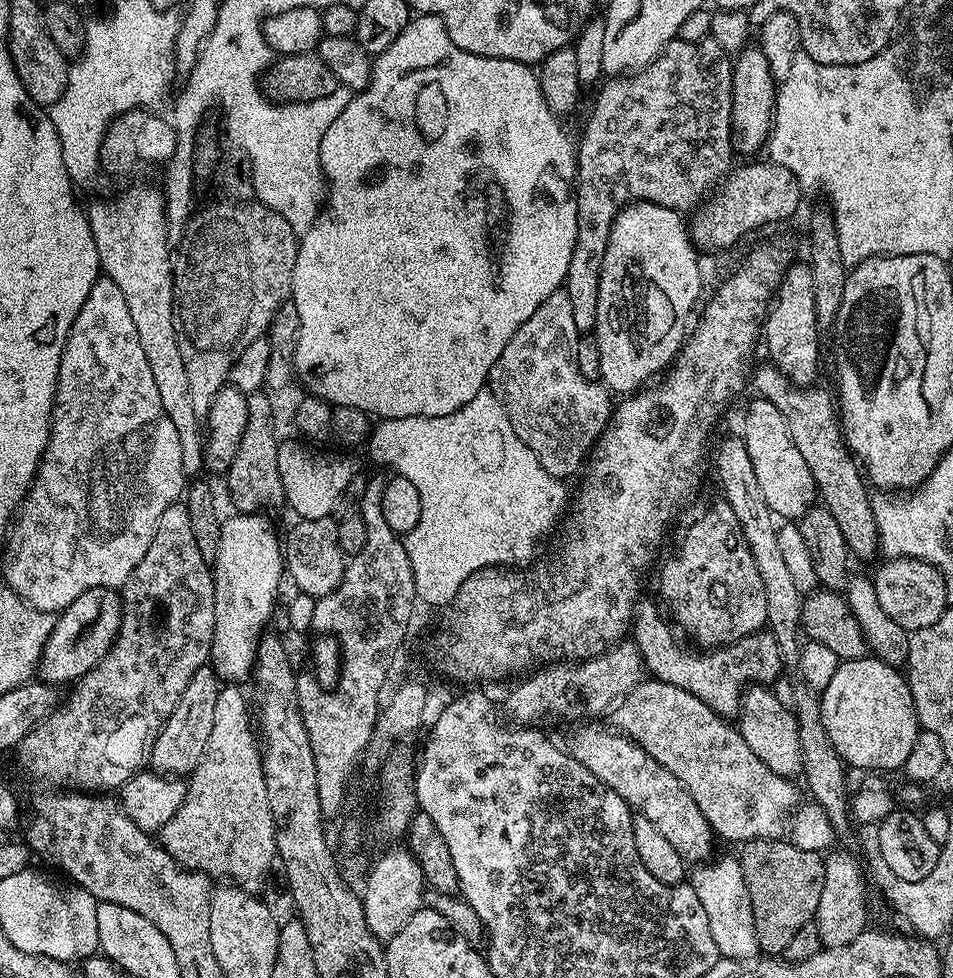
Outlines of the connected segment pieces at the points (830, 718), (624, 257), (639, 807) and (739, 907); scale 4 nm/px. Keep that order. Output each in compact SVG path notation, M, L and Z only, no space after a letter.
M865 654L856 660L846 660L840 662L834 673L834 678L830 679L826 688L819 693L820 709L822 710L822 726L826 726L826 734L830 734L830 742L834 742L834 750L838 750L840 757L844 759L845 765L856 768L885 768L886 771L892 772L903 769L906 758L910 758L910 749L914 746L914 738L922 730L919 720L916 718L916 707L914 698L910 694L910 686L906 679L905 673L895 664L888 664L885 660L877 658L872 654Z
M638 200L625 206L612 223L606 258L602 258L594 335L600 351L600 380L613 393L632 394L647 385L655 372L663 373L671 365L684 345L690 328L688 315L700 296L700 260L685 217L680 216L675 208Z
M596 722L584 723L588 724L582 725L572 736L572 757L582 762L582 766L586 766L594 778L614 790L614 794L621 796L635 813L654 822L654 826L658 826L658 831L671 842L674 850L678 850L684 861L707 861L713 855L714 833L702 810L698 810L698 802L690 798L686 786L682 786L682 782L678 782L678 778L674 778L666 766L650 758L650 754L646 754L646 750L642 750L642 746L635 744L628 736L616 730L607 732L606 729L599 728Z
M735 855L724 856L721 860L709 859L690 872L690 883L694 894L698 894L698 902L702 902L702 910L706 910L706 918L710 922L710 935L714 938L714 946L718 946L721 957L726 960L745 960L751 956L761 955L758 946L758 934L754 930L754 906L750 906L750 890L746 890L746 882L742 874L742 866Z

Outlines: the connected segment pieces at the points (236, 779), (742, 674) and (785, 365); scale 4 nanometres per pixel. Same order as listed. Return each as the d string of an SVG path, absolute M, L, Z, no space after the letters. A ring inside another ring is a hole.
M228 682L218 694L218 703L214 706L214 727L210 730L210 739L206 750L202 750L202 762L187 777L188 790L178 814L166 822L158 833L158 842L172 857L185 868L199 870L213 878L228 876L237 888L245 888L250 893L263 893L264 883L268 880L268 871L272 863L277 863L276 827L272 821L270 802L266 798L266 778L262 748L257 735L252 734L254 720L248 717L248 700L244 697L243 687Z
M641 599L637 603L630 629L631 639L644 659L647 675L653 680L678 686L678 690L686 690L694 694L694 698L702 698L702 702L706 702L706 706L710 706L710 710L719 716L739 717L740 700L745 687L753 684L772 686L785 671L786 657L771 632L761 630L738 642L726 644L723 648L687 648L684 645L685 637L670 623L665 609L657 604L652 600Z
M789 263L780 288L769 307L762 325L762 344L768 347L767 359L790 382L812 386L820 372L820 336L818 314L814 312L814 274L807 263Z

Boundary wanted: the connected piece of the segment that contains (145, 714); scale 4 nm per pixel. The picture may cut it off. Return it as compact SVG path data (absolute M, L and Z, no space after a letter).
M177 502L166 506L162 513L162 518L158 518L158 526L154 538L150 542L150 550L142 554L142 562L134 566L130 578L124 583L122 589L122 599L124 601L124 613L120 629L116 635L116 640L110 646L110 650L90 670L81 680L75 681L71 685L72 697L65 699L41 724L35 724L14 749L16 760L20 763L20 768L28 776L33 776L36 780L45 780L45 785L56 790L87 790L93 794L104 794L109 790L119 790L124 783L135 774L141 771L149 763L152 755L152 747L158 738L158 734L166 726L170 714L174 714L174 706L178 706L178 698L182 698L182 690L186 690L186 685L190 683L190 678L199 668L205 667L209 663L212 655L212 639L214 638L214 582L212 581L212 568L209 561L202 558L202 550L198 550L198 542L194 542L194 530L190 530L190 514L188 507L183 502Z

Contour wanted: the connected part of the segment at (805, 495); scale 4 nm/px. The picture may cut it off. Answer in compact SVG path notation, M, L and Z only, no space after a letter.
M756 398L744 412L742 439L752 459L758 486L762 486L762 496L770 510L784 520L798 520L804 516L815 505L818 496L816 483L810 474L810 466L806 466L802 454L798 454L798 446L794 446L794 438L790 438L782 410L778 410L774 402Z

